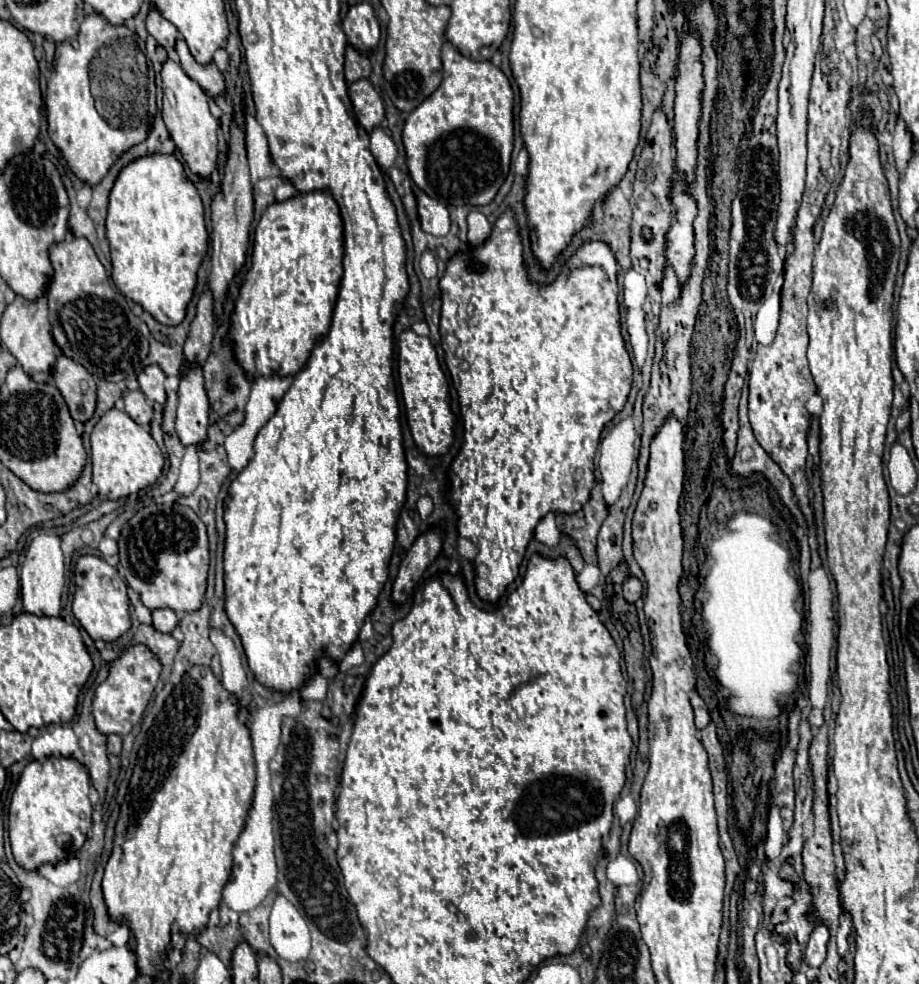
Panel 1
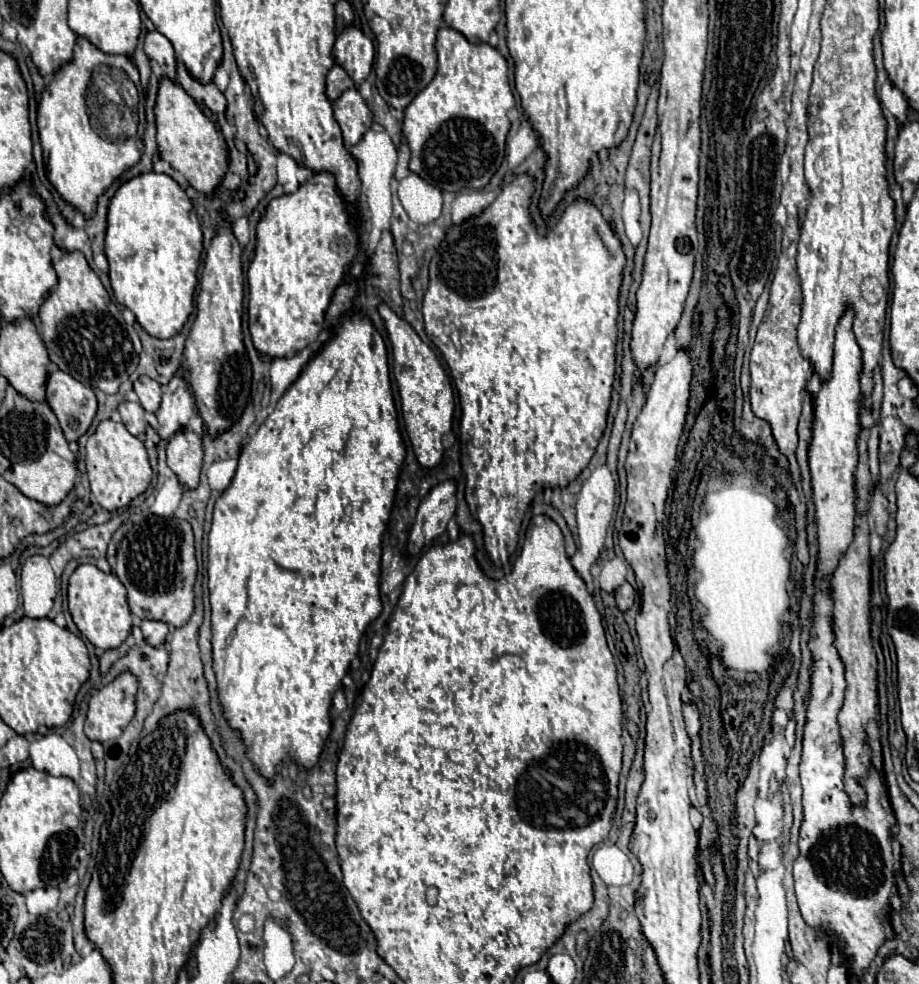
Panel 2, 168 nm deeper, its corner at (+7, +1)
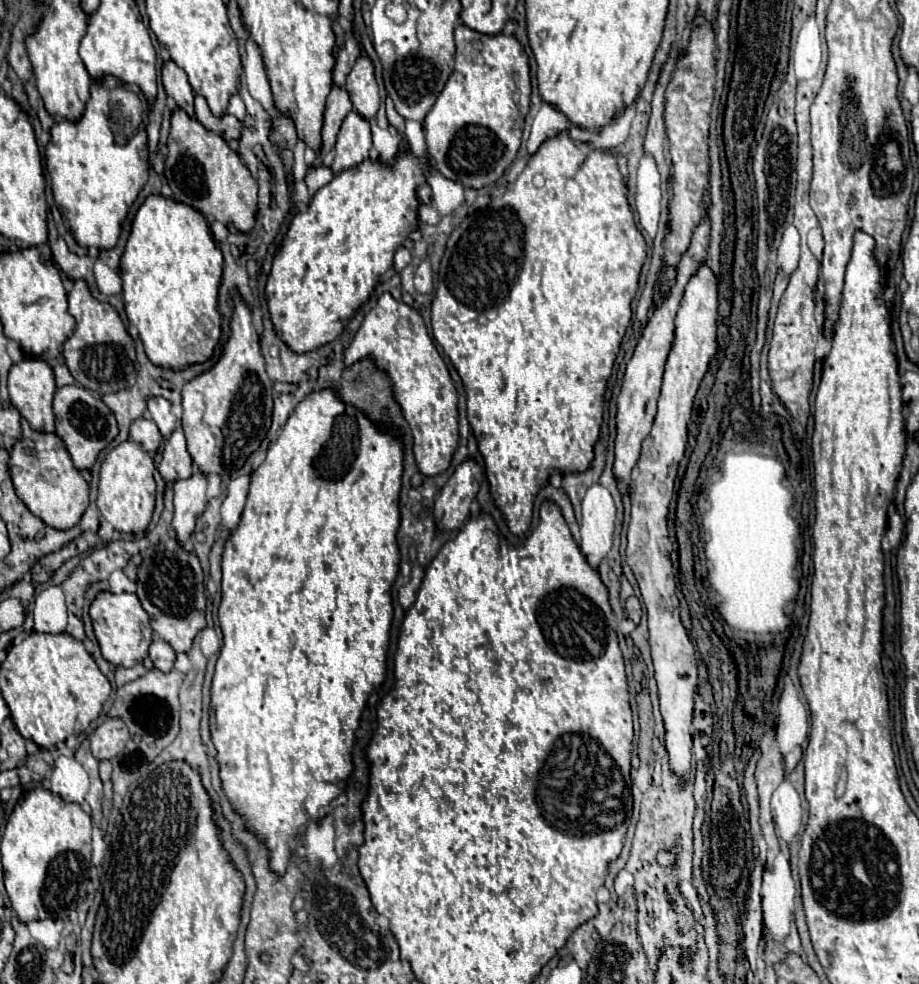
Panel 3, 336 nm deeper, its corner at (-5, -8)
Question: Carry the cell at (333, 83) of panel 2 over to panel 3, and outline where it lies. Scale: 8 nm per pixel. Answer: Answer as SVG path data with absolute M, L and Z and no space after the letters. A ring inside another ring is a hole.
M333 86L329 98L327 98L327 106L325 106L325 122L323 122L323 148L321 148L321 156L325 156L337 140L337 132L341 128L343 118L351 112L353 104L349 102L349 94L343 86Z

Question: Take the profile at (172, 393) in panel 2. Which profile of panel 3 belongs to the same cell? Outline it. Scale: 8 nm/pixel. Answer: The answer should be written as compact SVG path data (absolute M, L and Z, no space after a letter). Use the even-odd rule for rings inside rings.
M181 424L173 430L173 434L165 442L159 472L165 480L179 480L179 478L187 478L193 474L193 458L187 450L185 432Z

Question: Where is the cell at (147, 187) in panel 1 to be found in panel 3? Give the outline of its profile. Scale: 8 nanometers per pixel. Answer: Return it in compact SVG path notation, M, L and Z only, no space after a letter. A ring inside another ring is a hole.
M147 196L133 218L119 270L127 318L139 330L149 360L157 366L169 366L173 370L181 370L195 362L205 362L221 336L217 290L223 272L223 256L205 216L183 202L173 202L169 196Z

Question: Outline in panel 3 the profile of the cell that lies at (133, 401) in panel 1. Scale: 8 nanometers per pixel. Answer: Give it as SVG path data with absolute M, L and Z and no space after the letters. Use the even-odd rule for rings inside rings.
M137 418L137 422L131 424L131 432L129 438L133 442L137 442L145 452L155 454L161 446L161 434L159 428L153 420L145 420L145 418Z

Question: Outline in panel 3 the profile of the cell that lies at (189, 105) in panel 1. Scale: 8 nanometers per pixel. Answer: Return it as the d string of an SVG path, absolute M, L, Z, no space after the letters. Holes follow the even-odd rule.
M177 108L171 116L171 132L167 142L169 154L165 160L165 178L173 190L173 198L199 210L209 222L233 222L239 232L249 232L257 212L257 182L239 154L215 132L205 130L197 118Z

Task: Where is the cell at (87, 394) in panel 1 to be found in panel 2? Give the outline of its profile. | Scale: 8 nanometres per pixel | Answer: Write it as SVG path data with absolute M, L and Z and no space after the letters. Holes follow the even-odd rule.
M53 371L49 375L45 401L53 409L67 441L79 441L97 413L95 393L63 371Z

